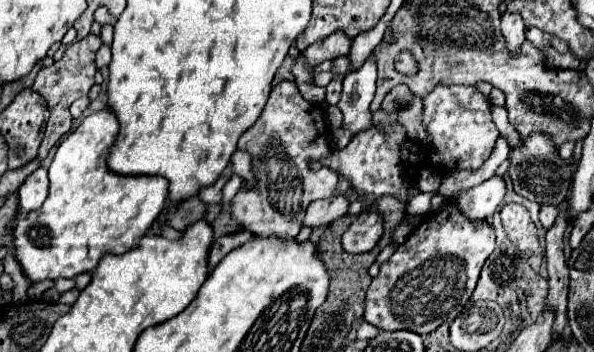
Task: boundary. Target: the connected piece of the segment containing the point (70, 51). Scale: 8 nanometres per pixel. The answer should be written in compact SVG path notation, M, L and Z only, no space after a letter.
M89 35L89 37L85 37L83 41L77 41L77 43L69 45L67 51L65 51L65 55L63 55L63 59L61 59L61 61L55 61L55 63L49 65L49 67L43 67L43 69L39 71L35 83L31 85L31 89L33 89L35 93L39 93L39 95L47 101L49 111L51 111L51 117L49 117L49 136L48 138L43 137L42 140L42 143L47 141L45 143L49 144L49 149L51 149L65 133L69 133L69 129L71 129L71 121L73 121L73 117L71 117L71 113L69 113L71 103L73 103L75 99L79 99L79 97L85 97L85 95L89 93L89 89L93 87L93 77L95 77L95 73L97 73L95 53L97 53L97 49L99 49L101 45L103 45L103 41L101 41L99 35Z

